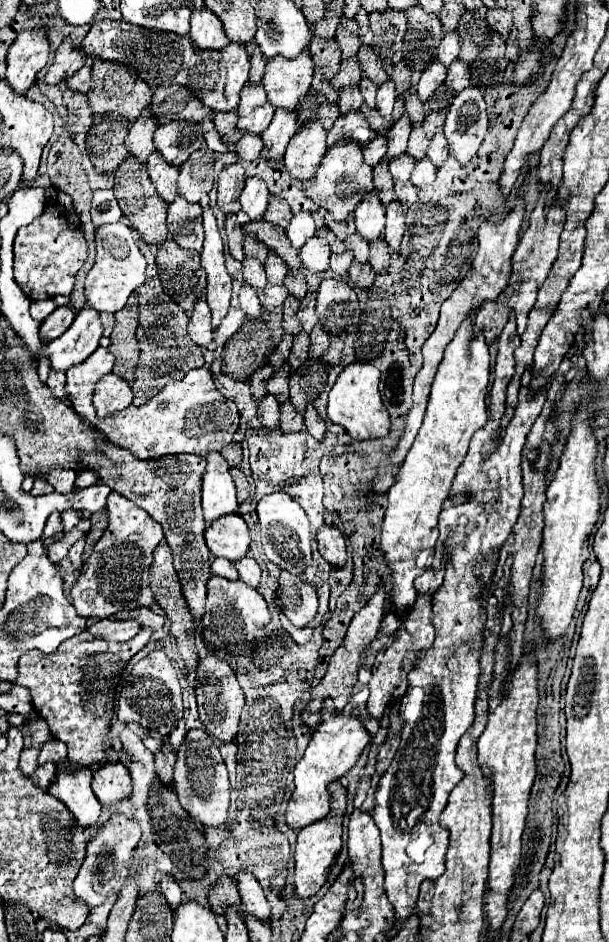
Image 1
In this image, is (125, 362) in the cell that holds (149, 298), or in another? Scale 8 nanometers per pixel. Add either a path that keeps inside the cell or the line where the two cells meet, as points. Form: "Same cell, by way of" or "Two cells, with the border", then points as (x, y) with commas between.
Two cells, with the border (131, 384), (135, 379), (135, 370), (141, 351), (138, 338), (136, 337), (139, 325), (139, 299), (138, 294), (135, 292)

